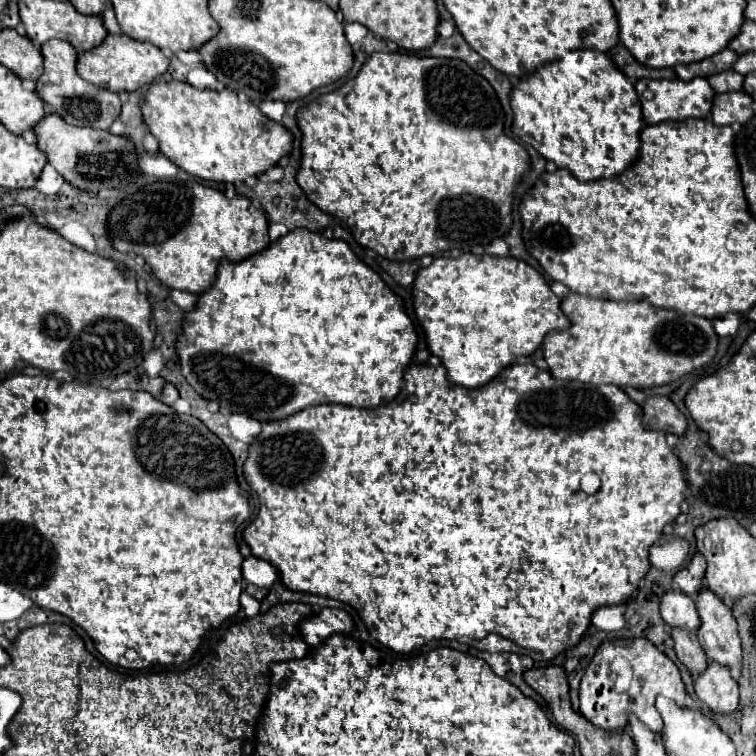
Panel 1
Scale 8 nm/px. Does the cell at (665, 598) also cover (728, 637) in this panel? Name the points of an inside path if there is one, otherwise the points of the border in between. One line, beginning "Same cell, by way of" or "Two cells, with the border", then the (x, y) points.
Two cells, with the border (694, 595), (696, 609), (698, 610), (698, 615), (700, 618), (700, 628), (698, 629), (698, 632), (696, 632)

